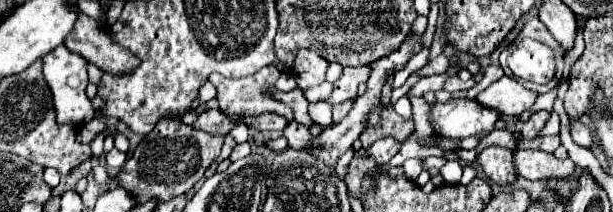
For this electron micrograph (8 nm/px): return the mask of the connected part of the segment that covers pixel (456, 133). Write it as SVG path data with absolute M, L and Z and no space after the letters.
M449 99L435 103L431 109L431 125L445 139L465 139L475 135L483 139L499 119L491 109L483 109L473 99Z

